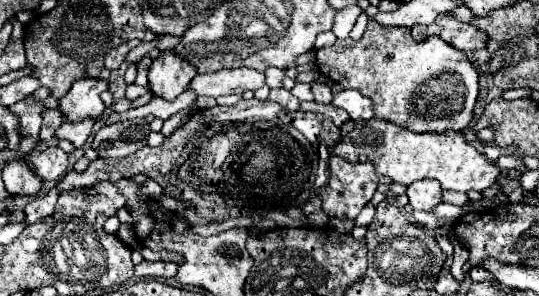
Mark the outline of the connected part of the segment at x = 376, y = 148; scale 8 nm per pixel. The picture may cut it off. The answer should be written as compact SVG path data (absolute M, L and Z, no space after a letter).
M348 120L342 126L342 142L336 144L334 154L348 160L348 162L370 162L374 164L378 174L390 176L394 182L398 184L412 184L424 178L434 178L442 184L444 190L456 190L456 192L484 192L486 188L490 188L492 184L496 184L500 170L496 168L494 162L490 162L484 154L480 154L470 142L464 140L462 132L442 132L442 134L434 134L434 132L426 132L426 134L414 134L406 128L400 128L392 122L386 120Z

